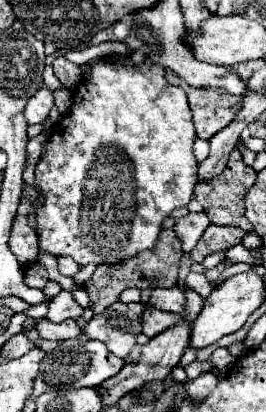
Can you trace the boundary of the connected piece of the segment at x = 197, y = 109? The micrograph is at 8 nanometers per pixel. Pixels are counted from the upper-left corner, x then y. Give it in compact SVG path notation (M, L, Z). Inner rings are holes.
M165 70L165 78L169 84L185 90L191 112L193 112L197 136L203 140L209 140L213 134L223 130L235 118L235 112L239 112L241 108L239 96L223 96L223 92L215 92L213 88L209 90L191 88L183 84L171 70Z

